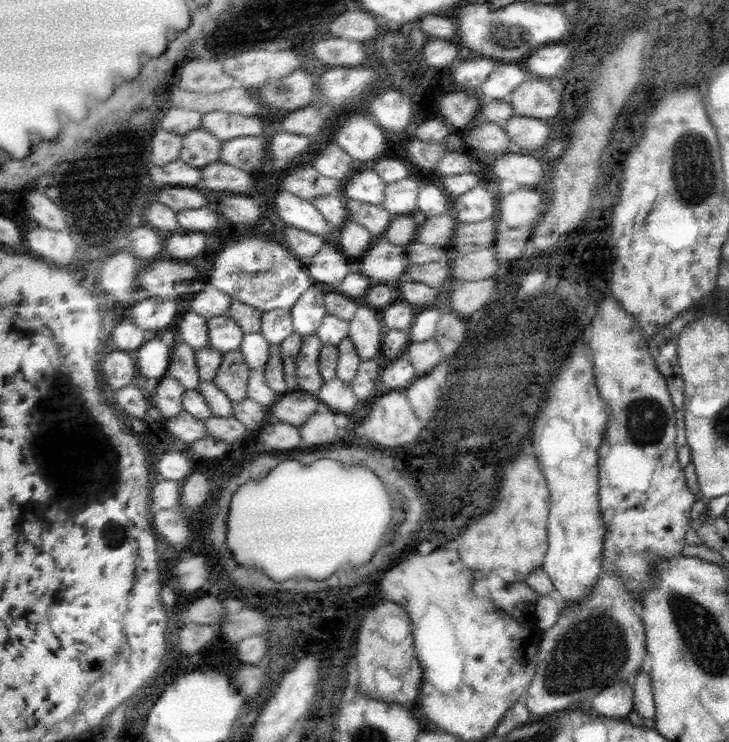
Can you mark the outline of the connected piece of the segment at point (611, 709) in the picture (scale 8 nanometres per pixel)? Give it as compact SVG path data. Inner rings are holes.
M621 680L616 684L611 684L610 686L603 688L602 692L599 692L587 707L594 709L596 716L601 717L602 719L605 717L627 718L633 710L633 700L633 692L630 688L629 681Z

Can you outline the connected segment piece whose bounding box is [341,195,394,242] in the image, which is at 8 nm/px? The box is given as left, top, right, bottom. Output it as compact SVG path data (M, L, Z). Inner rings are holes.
M343 196L343 203L349 210L348 218L355 220L361 224L372 236L372 241L383 237L386 229L389 227L394 215L388 212L382 205L368 204L359 200L352 200L347 196Z

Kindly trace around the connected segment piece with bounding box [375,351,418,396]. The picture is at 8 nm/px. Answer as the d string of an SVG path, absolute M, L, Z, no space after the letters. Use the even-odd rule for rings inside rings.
M407 351L392 360L392 364L380 370L376 381L376 395L384 395L389 391L402 391L417 379L416 371L408 358Z

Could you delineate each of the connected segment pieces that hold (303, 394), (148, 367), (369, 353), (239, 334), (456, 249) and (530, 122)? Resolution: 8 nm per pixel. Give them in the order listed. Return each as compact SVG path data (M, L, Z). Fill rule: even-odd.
M299 388L278 396L268 413L272 419L299 428L316 412L319 402L315 395Z
M154 338L146 341L133 353L137 372L144 378L161 379L167 374L171 359L171 344Z
M360 305L348 324L347 338L354 344L360 360L372 360L379 356L385 330L379 312L370 306Z
M214 316L207 319L209 346L221 353L239 350L244 333L230 316Z
M492 217L482 222L458 222L450 242L451 254L470 254L482 248L493 248L495 236L496 220Z
M513 115L503 128L508 138L526 150L538 150L550 138L550 128L540 119Z

